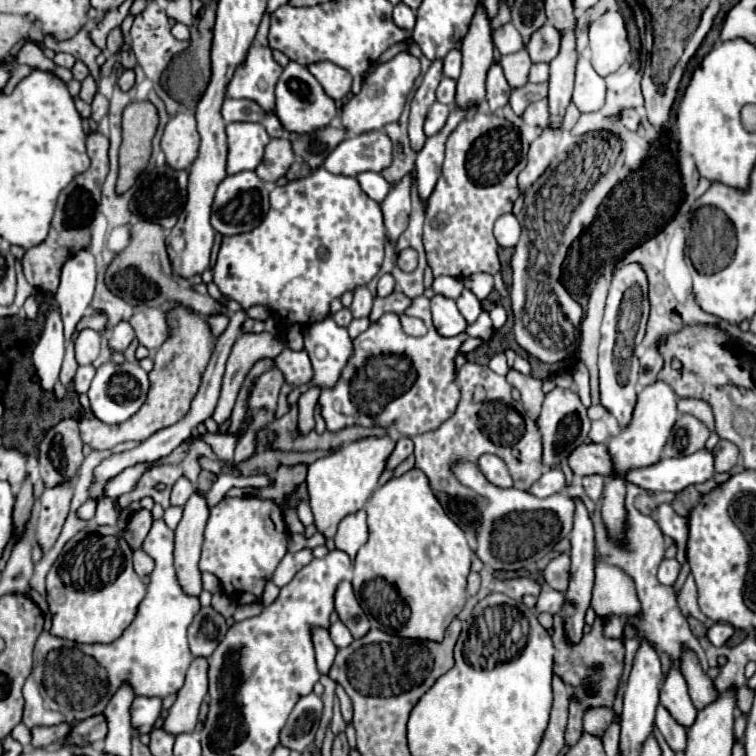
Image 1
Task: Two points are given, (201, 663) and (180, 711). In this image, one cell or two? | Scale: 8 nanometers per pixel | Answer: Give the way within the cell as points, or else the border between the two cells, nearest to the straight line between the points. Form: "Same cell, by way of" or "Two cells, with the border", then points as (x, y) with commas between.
Same cell, by way of (195, 689)

